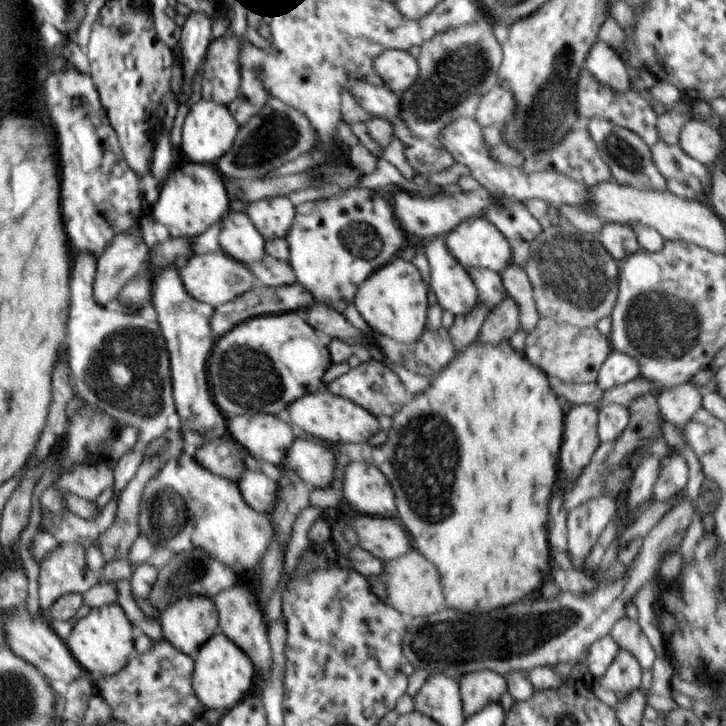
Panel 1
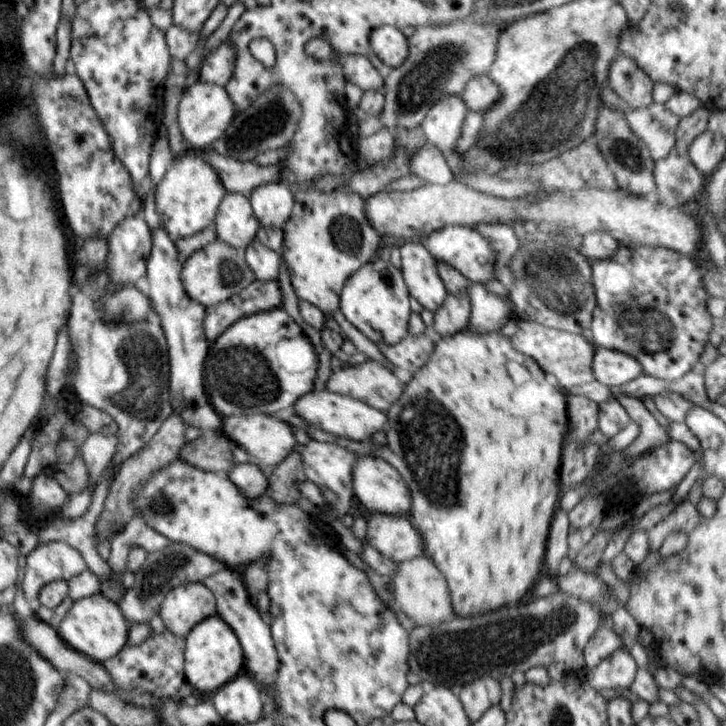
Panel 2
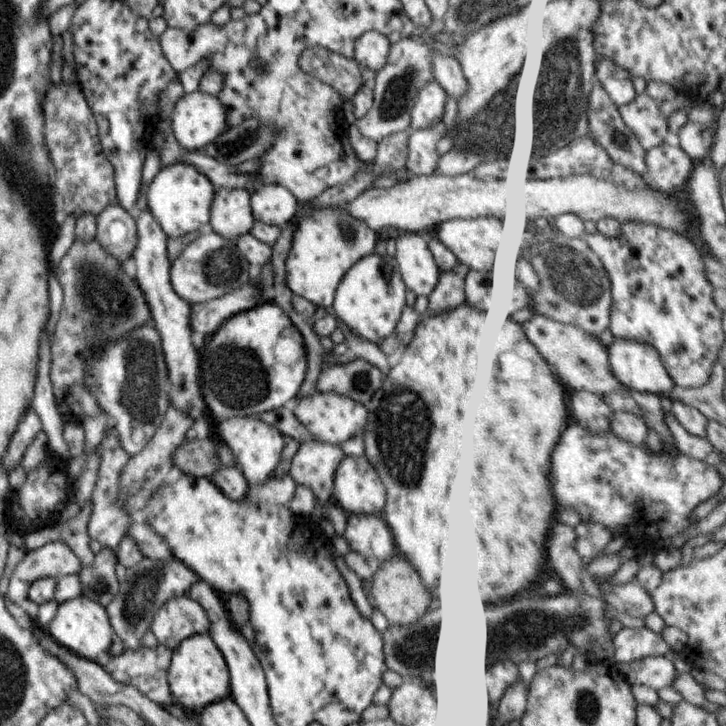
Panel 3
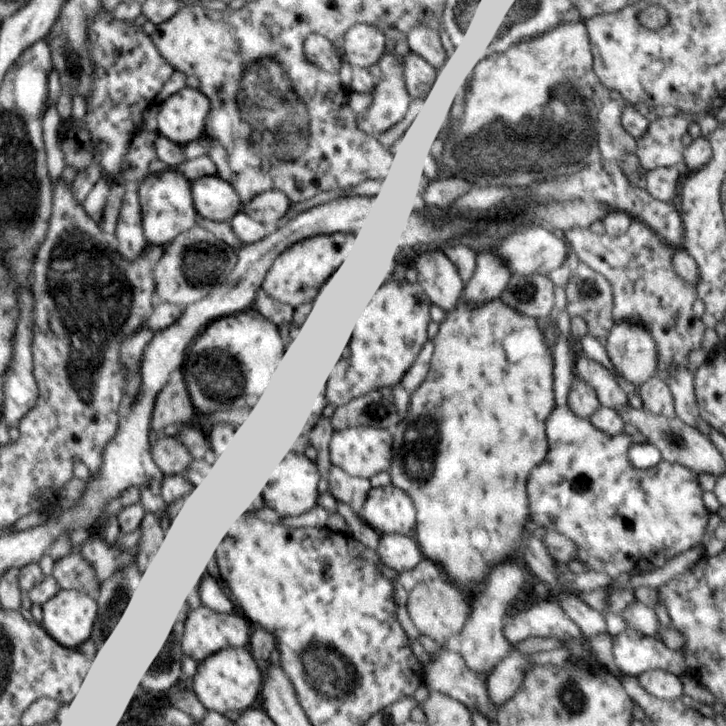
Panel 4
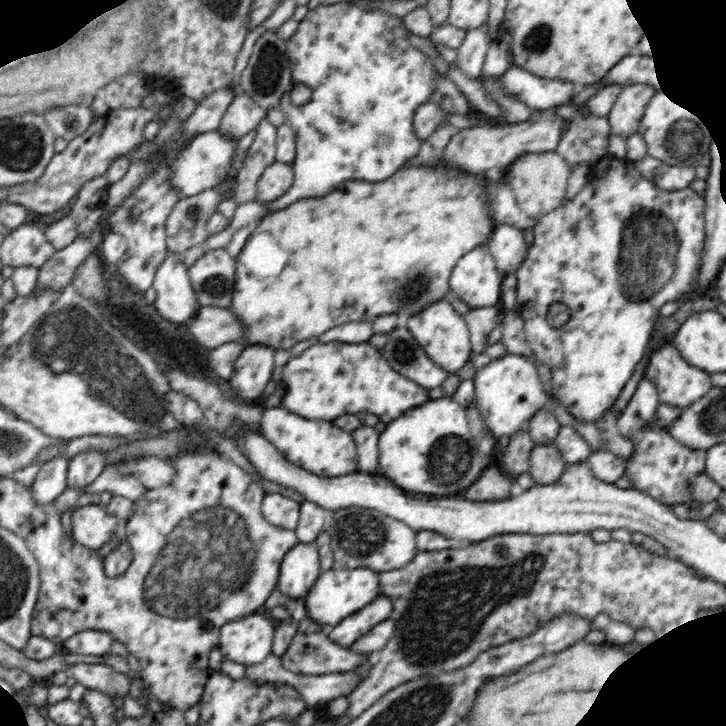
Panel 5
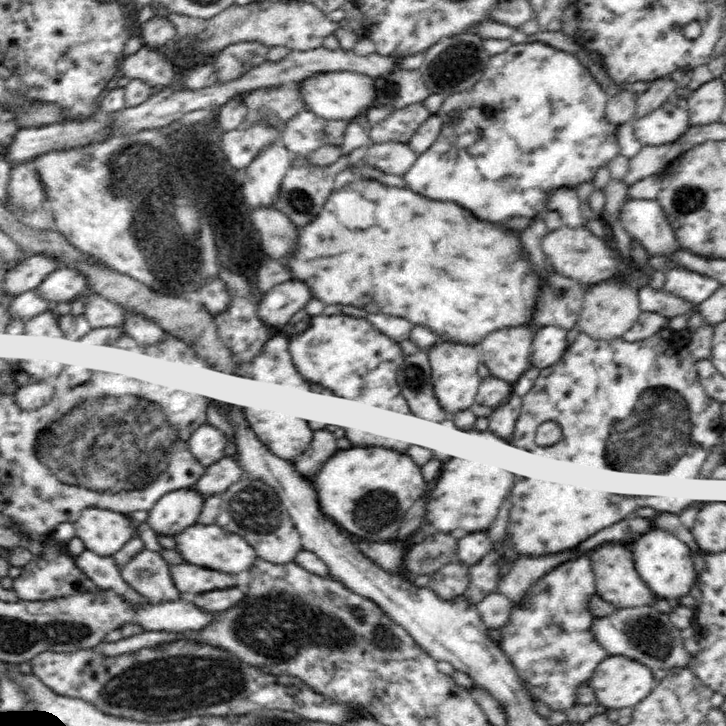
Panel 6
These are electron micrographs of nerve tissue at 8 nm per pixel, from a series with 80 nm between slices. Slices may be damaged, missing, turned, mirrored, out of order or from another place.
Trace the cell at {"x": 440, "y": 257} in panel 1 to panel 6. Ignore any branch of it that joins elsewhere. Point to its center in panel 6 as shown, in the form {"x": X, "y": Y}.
{"x": 278, "y": 305}

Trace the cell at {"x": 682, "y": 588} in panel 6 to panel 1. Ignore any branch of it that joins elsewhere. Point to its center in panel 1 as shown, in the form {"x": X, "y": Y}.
{"x": 222, "y": 676}

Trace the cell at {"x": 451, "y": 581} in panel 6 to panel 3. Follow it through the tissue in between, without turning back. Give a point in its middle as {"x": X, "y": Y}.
{"x": 199, "y": 457}

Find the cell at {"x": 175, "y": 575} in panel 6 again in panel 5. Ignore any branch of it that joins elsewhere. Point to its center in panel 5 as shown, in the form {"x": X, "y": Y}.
{"x": 347, "y": 631}

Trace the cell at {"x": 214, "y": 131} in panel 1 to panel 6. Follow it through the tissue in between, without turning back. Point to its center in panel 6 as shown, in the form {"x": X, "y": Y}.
{"x": 102, "y": 531}

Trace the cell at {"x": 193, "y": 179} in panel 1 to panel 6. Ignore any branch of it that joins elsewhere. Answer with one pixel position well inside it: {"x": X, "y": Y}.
{"x": 208, "y": 545}

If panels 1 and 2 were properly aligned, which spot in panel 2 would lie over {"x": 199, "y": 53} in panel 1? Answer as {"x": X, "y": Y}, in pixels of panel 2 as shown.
{"x": 200, "y": 32}

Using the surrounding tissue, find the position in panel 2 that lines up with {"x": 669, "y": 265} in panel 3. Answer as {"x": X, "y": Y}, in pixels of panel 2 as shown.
{"x": 655, "y": 275}

